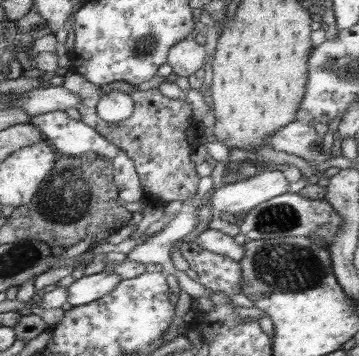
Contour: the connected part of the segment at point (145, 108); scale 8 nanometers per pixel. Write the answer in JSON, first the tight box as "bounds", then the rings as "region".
{"bounds":[62,69,200,204],"region":[[[70,69],[64,75],[62,88],[82,100],[78,105],[82,121],[134,160],[135,170],[143,189],[146,189],[145,195],[148,196],[149,203],[160,201],[168,204],[170,201],[186,201],[196,193],[200,177],[194,171],[194,163],[190,157],[198,145],[198,127],[192,121],[192,109],[187,101],[164,97],[158,88],[132,91],[130,93],[134,101],[132,115],[124,121],[108,123],[97,114],[96,109],[98,101],[107,95],[108,90],[88,82],[83,75]]]}

